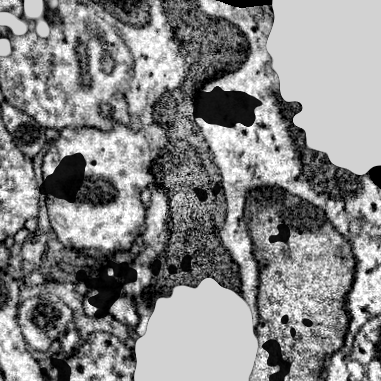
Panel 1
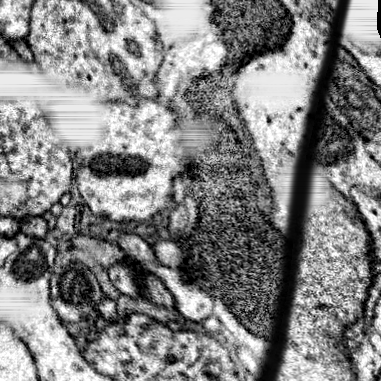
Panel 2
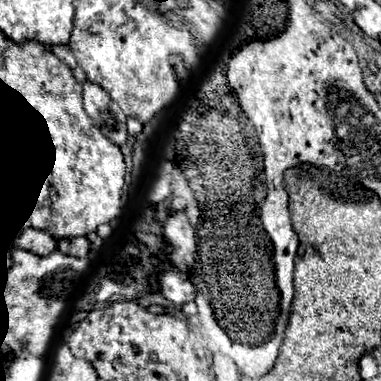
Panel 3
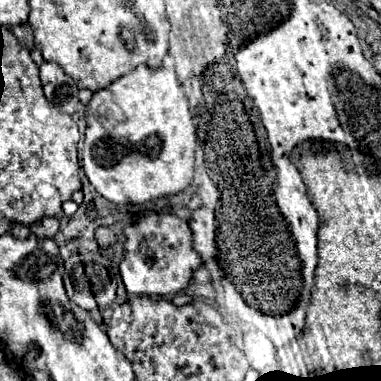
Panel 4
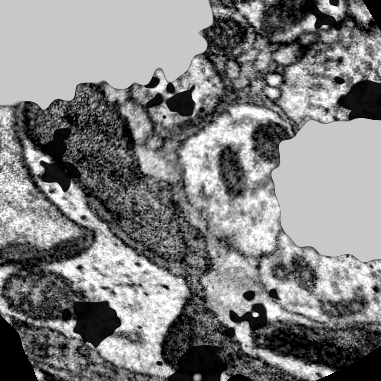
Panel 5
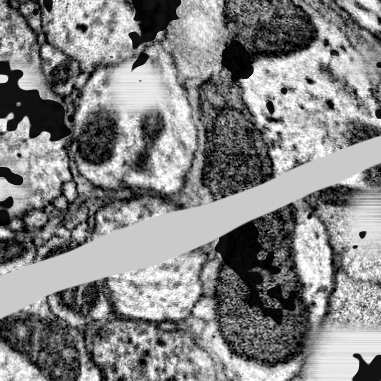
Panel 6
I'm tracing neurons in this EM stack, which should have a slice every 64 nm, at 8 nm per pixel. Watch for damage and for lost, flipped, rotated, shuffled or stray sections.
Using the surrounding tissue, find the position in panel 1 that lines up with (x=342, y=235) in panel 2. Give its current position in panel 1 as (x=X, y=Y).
(x=338, y=273)

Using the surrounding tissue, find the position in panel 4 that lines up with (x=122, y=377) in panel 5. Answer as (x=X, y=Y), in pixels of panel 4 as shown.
(x=351, y=6)

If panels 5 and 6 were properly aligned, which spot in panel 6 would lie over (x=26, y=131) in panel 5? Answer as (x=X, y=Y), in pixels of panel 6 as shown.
(x=303, y=331)

